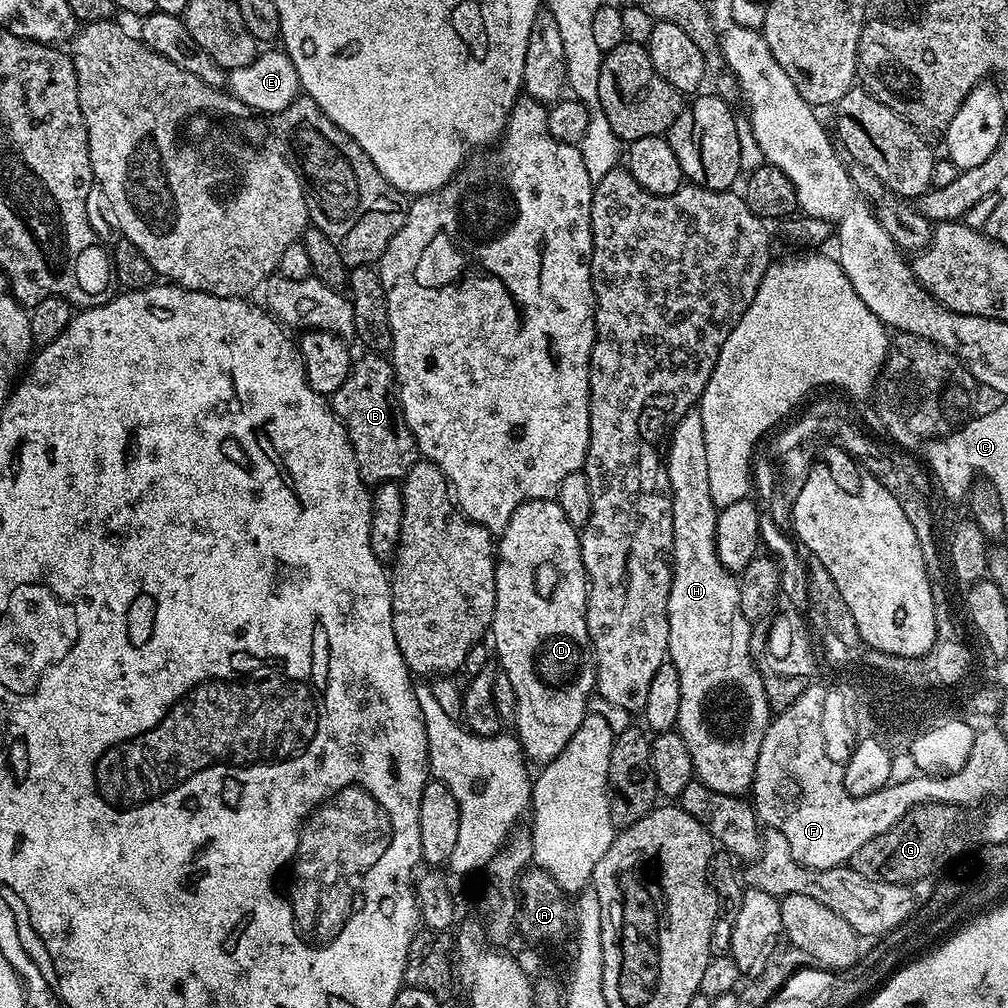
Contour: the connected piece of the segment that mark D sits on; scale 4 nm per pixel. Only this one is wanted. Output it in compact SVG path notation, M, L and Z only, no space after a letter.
M555 499L522 502L522 506L518 506L518 510L514 510L514 514L510 514L510 522L506 522L506 530L499 533L498 536L496 609L492 615L490 644L494 649L494 656L498 661L499 667L508 675L511 684L514 686L514 694L518 694L518 714L514 721L514 727L517 728L515 731L518 733L520 747L523 748L525 757L527 757L529 761L537 760L537 765L540 766L548 764L558 754L562 754L566 742L570 742L570 738L574 738L574 730L578 730L578 726L582 726L585 716L587 716L590 711L588 699L594 696L596 662L592 651L592 643L590 642L590 634L586 626L587 605L588 575L584 572L584 563L582 562L582 554L580 553L580 532L566 518L566 514L562 514L562 506L558 506Z

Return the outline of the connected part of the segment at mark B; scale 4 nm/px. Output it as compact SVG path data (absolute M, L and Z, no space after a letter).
M365 351L364 357L353 363L350 374L342 386L332 393L330 403L333 412L339 418L344 429L348 431L348 441L352 444L352 453L365 485L375 486L385 484L391 480L403 481L404 475L416 465L418 453L416 443L410 434L410 426L406 426L406 418L400 409L400 393L396 387L396 372L392 368L392 361L387 355L379 352Z

